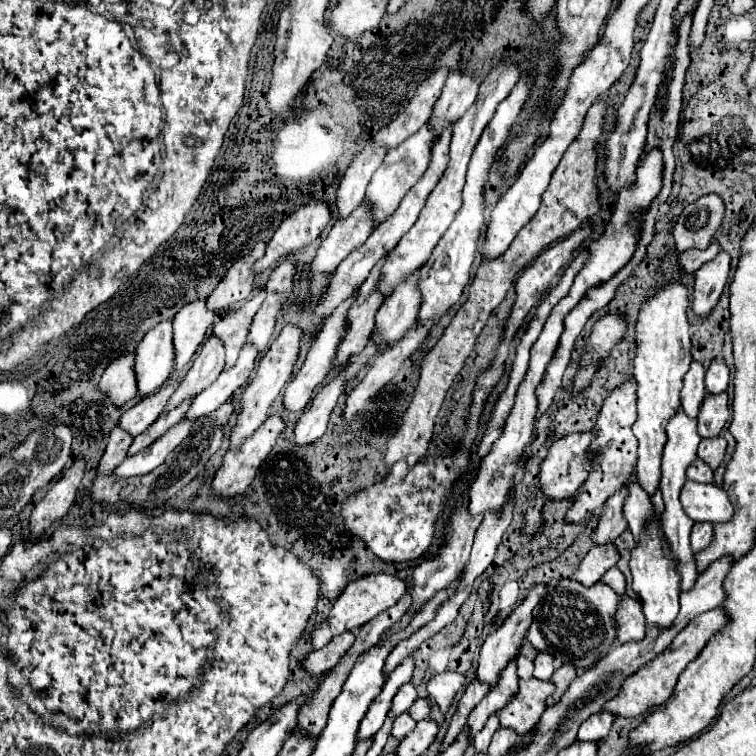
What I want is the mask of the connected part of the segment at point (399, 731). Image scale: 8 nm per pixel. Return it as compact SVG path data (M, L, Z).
M404 712L404 714L400 714L396 720L394 720L394 726L392 726L392 736L394 738L398 738L398 740L402 740L408 732L412 732L414 730L414 720L412 720L412 716L408 714L408 712Z

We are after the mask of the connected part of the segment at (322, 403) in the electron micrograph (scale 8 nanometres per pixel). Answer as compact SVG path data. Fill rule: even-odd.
M372 340L368 342L366 350L360 356L354 356L350 360L350 364L346 368L342 368L310 402L310 406L302 412L302 416L298 418L296 426L294 426L294 446L308 446L312 444L316 438L320 438L326 432L328 426L328 416L332 412L332 408L336 406L338 396L344 392L344 384L358 376L358 372L368 366L370 358L374 356L374 344Z

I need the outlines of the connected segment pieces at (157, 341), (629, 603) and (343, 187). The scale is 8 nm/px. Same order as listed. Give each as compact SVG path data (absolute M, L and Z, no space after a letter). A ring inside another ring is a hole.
M160 322L154 326L136 348L136 380L138 380L138 396L150 396L158 392L166 380L170 378L174 362L174 346L172 346L172 322Z
M624 596L616 610L616 624L618 624L616 636L618 636L620 644L642 640L646 634L646 624L644 624L644 614L642 614L640 602Z
M366 142L360 150L360 154L354 158L350 168L344 172L344 178L340 180L338 186L338 196L336 196L336 206L338 206L338 218L350 216L354 208L360 206L364 200L366 186L376 172L376 168L384 160L384 148L376 148L372 142Z

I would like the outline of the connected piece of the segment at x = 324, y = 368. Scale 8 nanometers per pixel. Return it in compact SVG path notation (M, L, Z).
M354 298L348 300L348 302L344 302L344 304L340 304L338 310L324 322L324 328L322 328L322 332L318 334L318 338L314 340L314 344L310 346L310 352L308 352L308 356L306 356L302 368L300 368L300 370L296 372L296 376L288 382L286 392L284 392L284 400L282 400L282 402L284 402L284 408L286 408L288 412L302 412L302 410L306 408L306 404L312 400L314 388L326 380L326 376L328 376L328 372L330 372L332 358L334 358L334 350L336 350L338 342L342 340L342 334L346 332L346 310L348 310L348 306L350 306L352 302L354 302Z

